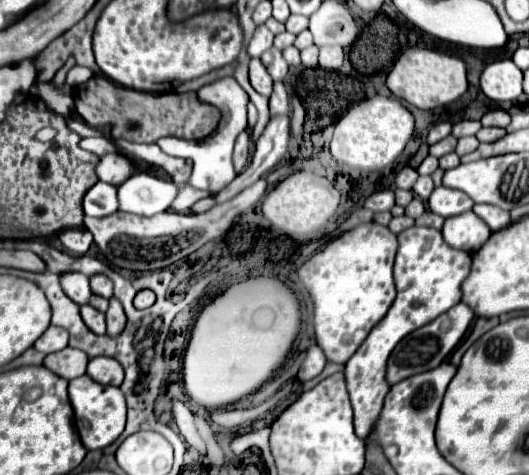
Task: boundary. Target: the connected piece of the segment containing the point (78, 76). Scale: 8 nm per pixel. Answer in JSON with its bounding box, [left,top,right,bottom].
[66,66,93,87]

